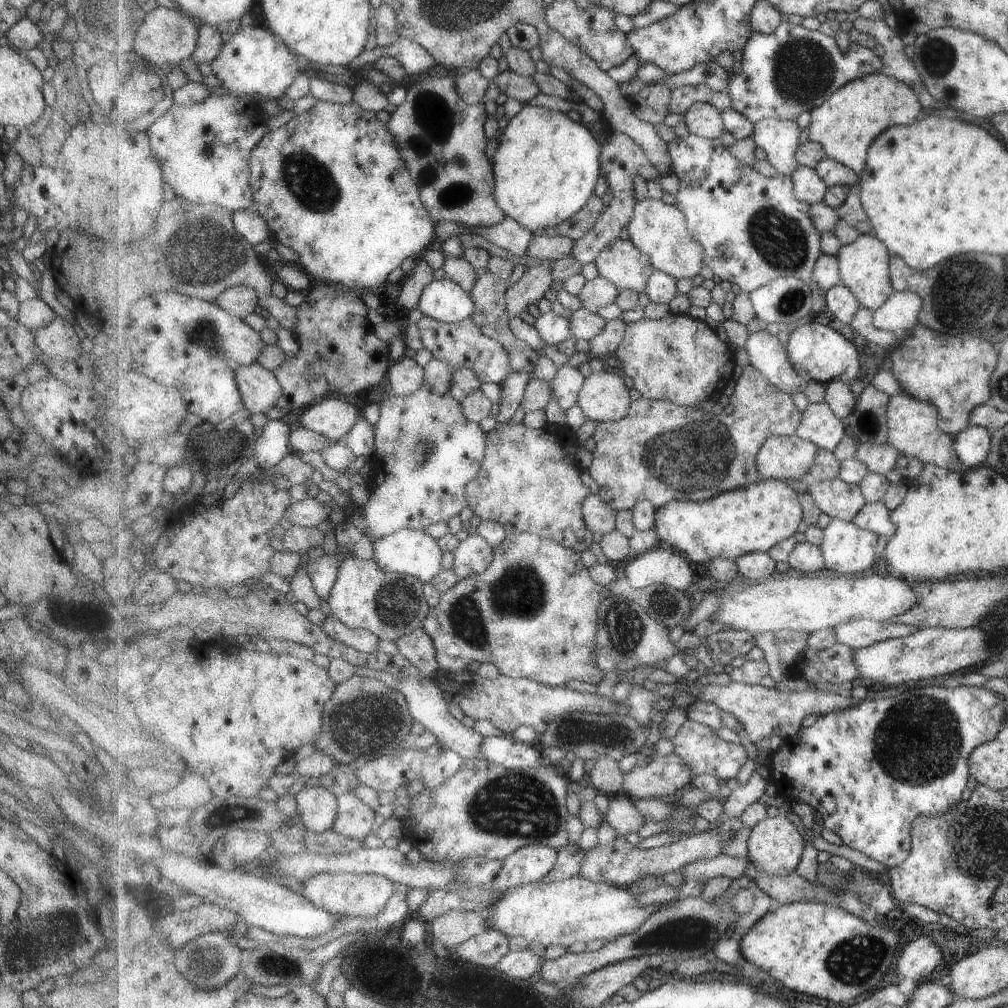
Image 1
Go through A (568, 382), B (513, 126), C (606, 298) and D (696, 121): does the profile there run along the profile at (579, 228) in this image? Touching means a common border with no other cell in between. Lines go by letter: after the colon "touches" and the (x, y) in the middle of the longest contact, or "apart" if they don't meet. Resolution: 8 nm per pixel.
A: apart
B: touches (574, 213)
C: apart
D: apart

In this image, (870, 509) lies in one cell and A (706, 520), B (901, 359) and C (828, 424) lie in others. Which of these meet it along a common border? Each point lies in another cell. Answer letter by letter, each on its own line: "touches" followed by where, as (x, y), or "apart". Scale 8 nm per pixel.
A: apart
B: apart
C: apart

